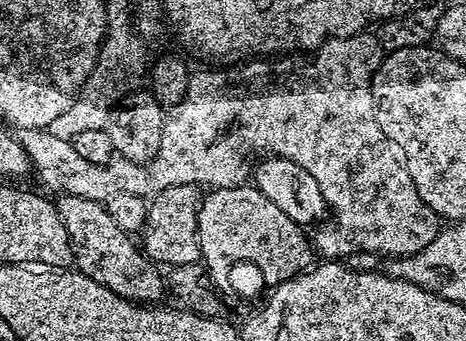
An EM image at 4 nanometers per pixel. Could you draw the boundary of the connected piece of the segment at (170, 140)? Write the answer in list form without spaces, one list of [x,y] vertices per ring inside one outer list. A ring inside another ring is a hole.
[[[358,34],[355,36],[330,38],[320,48],[308,54],[285,54],[280,58],[273,59],[253,58],[248,62],[238,63],[236,66],[221,66],[213,70],[217,72],[194,71],[189,77],[187,94],[183,98],[183,102],[174,105],[172,110],[166,115],[165,125],[163,126],[163,138],[159,138],[159,154],[155,154],[155,158],[151,158],[151,162],[147,162],[146,164],[136,164],[130,160],[120,158],[114,158],[107,164],[87,162],[75,151],[75,146],[70,141],[59,138],[51,130],[44,128],[20,129],[19,139],[29,159],[32,175],[37,175],[41,179],[42,186],[40,185],[40,187],[42,189],[50,188],[50,190],[45,190],[62,196],[78,196],[79,198],[100,200],[102,202],[108,201],[110,196],[114,196],[120,192],[152,198],[171,186],[183,186],[184,184],[195,184],[198,186],[209,184],[208,187],[210,189],[240,188],[250,179],[251,163],[249,164],[249,155],[252,152],[282,156],[299,166],[303,166],[303,170],[307,170],[307,174],[315,177],[315,182],[319,182],[319,190],[323,190],[323,198],[330,206],[331,216],[337,219],[337,232],[331,233],[330,236],[321,236],[318,240],[315,240],[316,251],[320,255],[321,252],[325,255],[322,257],[349,258],[345,256],[351,255],[352,252],[382,252],[382,257],[385,258],[410,256],[419,250],[423,250],[423,246],[428,246],[429,243],[435,242],[439,231],[439,218],[433,213],[431,206],[427,206],[427,202],[423,202],[423,198],[419,198],[419,190],[415,190],[415,182],[411,182],[411,174],[407,170],[407,162],[405,161],[403,150],[399,150],[399,145],[396,142],[391,142],[391,138],[387,138],[387,134],[383,134],[383,130],[377,121],[377,111],[375,110],[375,102],[373,101],[373,76],[376,74],[377,67],[381,64],[382,59],[383,49],[376,35]]]

